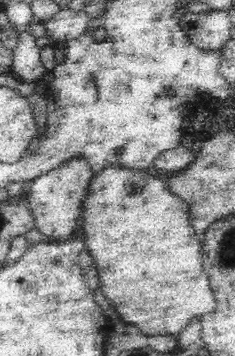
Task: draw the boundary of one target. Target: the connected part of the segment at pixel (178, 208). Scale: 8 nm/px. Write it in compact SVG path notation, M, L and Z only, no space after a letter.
M137 169L105 170L89 184L81 216L81 228L87 235L85 246L97 264L97 278L103 294L115 306L123 322L137 326L148 337L179 334L197 316L217 306L209 274L201 262L201 238L189 230L185 222L187 205L171 197L162 181Z

